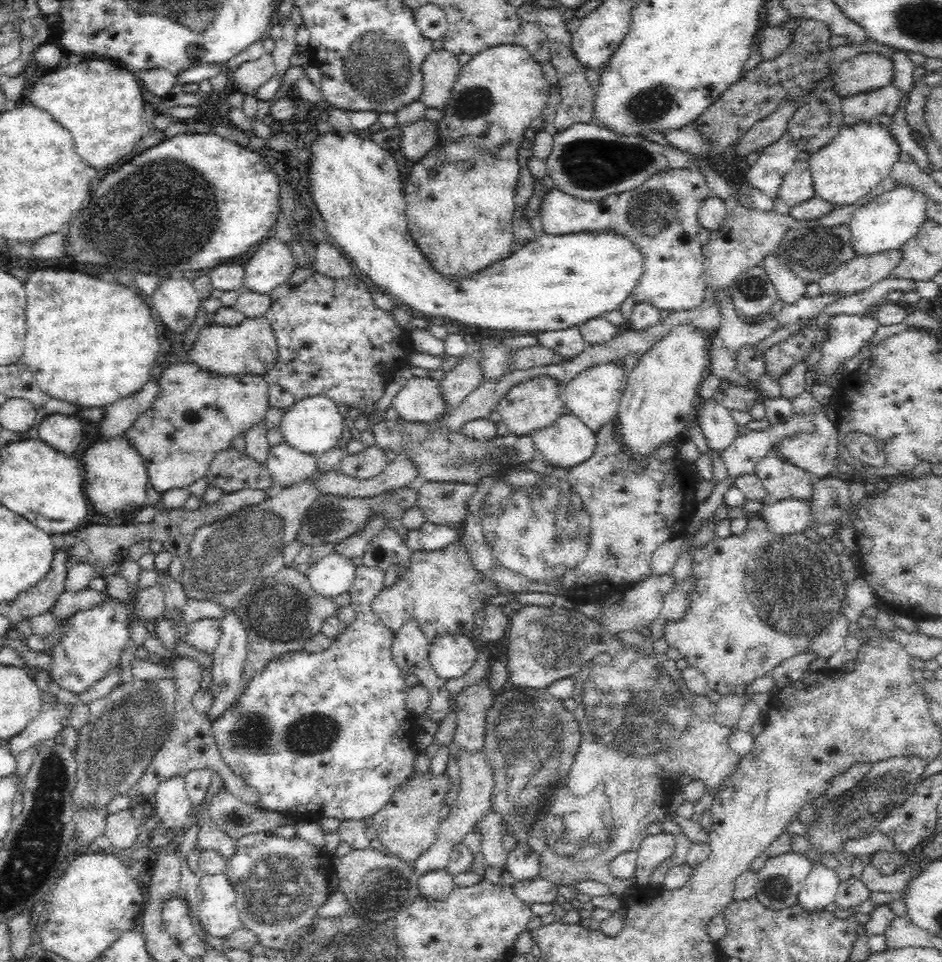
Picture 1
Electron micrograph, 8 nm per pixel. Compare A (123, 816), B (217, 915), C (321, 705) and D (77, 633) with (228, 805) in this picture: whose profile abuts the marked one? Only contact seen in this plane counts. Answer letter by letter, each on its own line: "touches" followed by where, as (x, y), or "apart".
A: apart
B: apart
C: touches (264, 810)
D: apart

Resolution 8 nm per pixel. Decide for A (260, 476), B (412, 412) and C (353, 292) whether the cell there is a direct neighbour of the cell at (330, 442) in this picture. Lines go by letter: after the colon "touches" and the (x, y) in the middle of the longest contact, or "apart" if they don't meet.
A: apart
B: apart
C: touches (312, 395)

